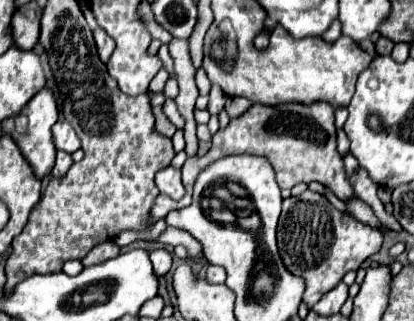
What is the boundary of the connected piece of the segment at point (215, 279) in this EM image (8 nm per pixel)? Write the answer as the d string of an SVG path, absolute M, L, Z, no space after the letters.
M208 265L208 269L206 269L206 279L208 279L210 283L224 283L224 281L226 281L226 273L224 273L224 269L218 267L218 265Z

